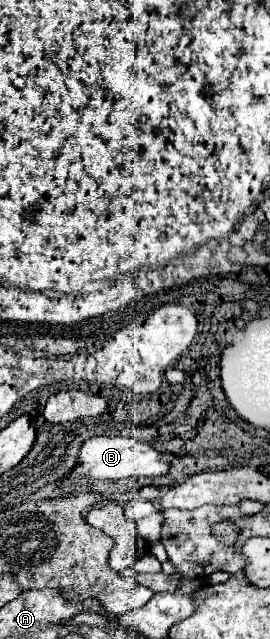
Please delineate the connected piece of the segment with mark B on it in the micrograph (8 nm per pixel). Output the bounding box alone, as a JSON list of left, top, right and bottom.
[78,437,168,481]

